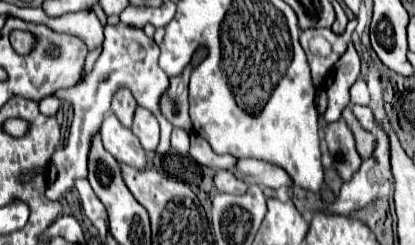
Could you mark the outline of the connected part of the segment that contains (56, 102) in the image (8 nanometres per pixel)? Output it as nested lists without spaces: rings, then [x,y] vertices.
[[[44,97],[44,99],[40,99],[40,113],[42,115],[56,115],[56,111],[58,111],[58,107],[62,105],[60,103],[60,99],[56,99],[56,97]]]

